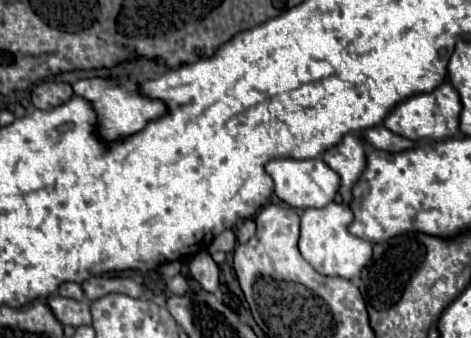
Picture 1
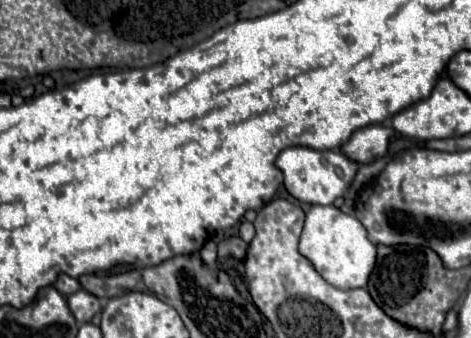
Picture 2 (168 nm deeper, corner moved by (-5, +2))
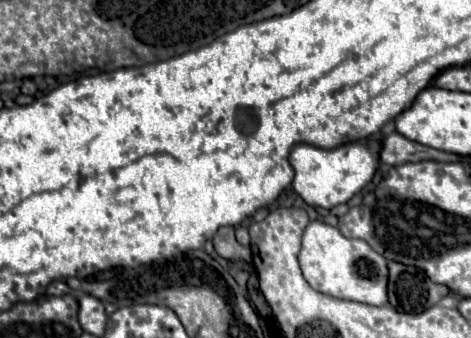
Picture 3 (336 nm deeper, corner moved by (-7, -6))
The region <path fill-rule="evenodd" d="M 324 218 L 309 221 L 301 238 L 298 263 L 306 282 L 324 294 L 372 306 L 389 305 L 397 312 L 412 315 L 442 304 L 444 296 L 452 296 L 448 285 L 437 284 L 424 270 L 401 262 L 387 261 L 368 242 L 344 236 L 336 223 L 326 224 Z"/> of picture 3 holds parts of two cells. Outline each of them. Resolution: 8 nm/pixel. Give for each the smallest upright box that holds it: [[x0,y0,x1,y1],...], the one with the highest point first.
[[298,218,387,306],[387,261,452,314]]

